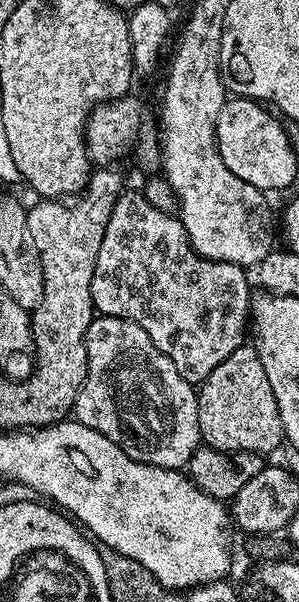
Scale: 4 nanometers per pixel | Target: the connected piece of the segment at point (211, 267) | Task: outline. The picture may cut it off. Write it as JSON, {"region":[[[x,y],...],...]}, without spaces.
{"region":[[[138,190],[130,191],[120,195],[118,201],[113,205],[113,213],[109,217],[105,237],[101,241],[101,253],[97,253],[97,265],[93,269],[91,302],[99,315],[112,315],[118,319],[128,319],[141,325],[141,329],[145,329],[145,333],[149,333],[149,341],[153,341],[153,345],[157,345],[157,349],[161,349],[161,353],[165,353],[165,357],[169,357],[169,361],[173,361],[173,365],[177,365],[177,373],[181,373],[181,377],[185,377],[185,381],[189,381],[193,385],[202,384],[203,380],[209,377],[209,373],[213,373],[213,369],[217,369],[217,365],[221,365],[221,361],[225,361],[225,357],[229,357],[227,351],[229,327],[249,327],[253,288],[247,284],[248,272],[235,263],[214,263],[211,259],[200,257],[191,248],[187,231],[178,217],[169,213],[161,213],[161,209],[155,209],[153,205],[149,205],[147,198]]]}

